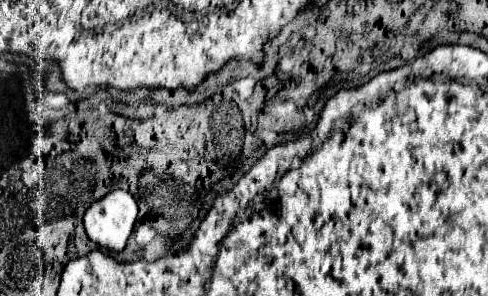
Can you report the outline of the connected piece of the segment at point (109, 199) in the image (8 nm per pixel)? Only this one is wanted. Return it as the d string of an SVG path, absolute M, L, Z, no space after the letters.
M109 191L85 211L85 231L101 249L123 251L137 221L137 201L129 191Z

